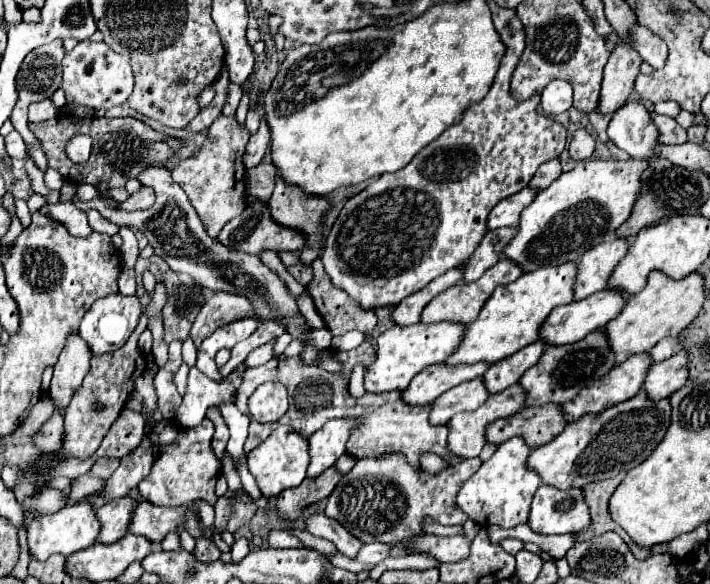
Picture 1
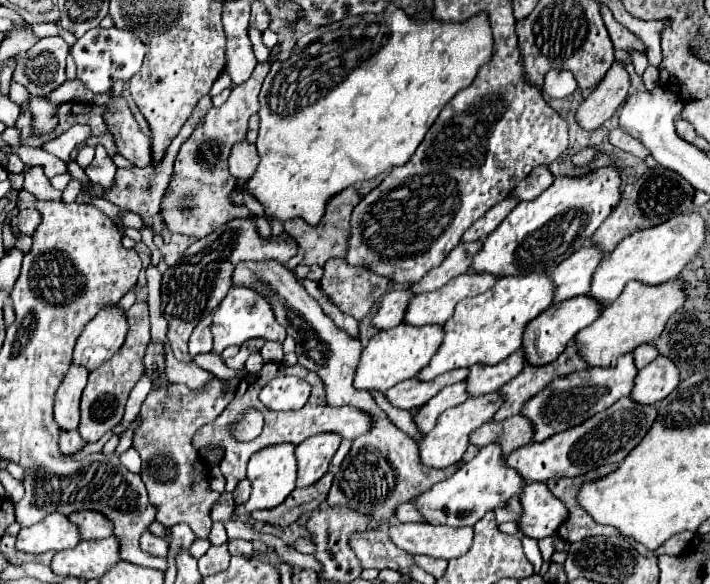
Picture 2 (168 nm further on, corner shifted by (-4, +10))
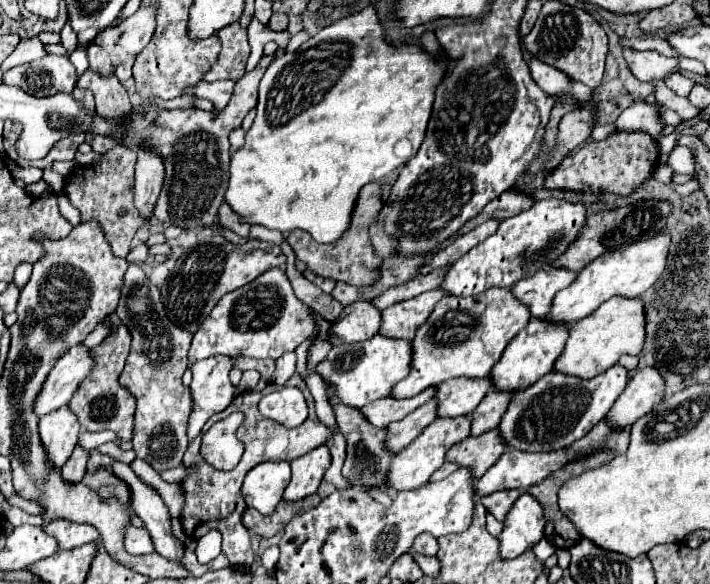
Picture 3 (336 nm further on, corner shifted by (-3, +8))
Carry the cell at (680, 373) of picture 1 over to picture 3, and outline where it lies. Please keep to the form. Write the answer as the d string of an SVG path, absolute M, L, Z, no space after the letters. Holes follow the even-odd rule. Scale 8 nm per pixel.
M652 366L642 368L630 378L606 418L612 426L630 426L644 414L652 412L664 400L664 394L666 384L662 374L658 374L658 370L654 370Z

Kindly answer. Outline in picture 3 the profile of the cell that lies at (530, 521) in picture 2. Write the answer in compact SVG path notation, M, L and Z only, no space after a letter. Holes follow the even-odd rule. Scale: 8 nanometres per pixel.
M520 494L520 498L510 508L504 530L500 534L500 556L516 558L524 550L532 548L544 538L546 520L542 518L542 506L532 494Z

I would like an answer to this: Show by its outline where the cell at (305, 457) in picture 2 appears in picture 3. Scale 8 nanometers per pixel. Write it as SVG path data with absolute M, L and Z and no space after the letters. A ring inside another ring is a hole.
M322 444L312 452L294 458L290 464L292 464L292 480L284 490L284 498L286 500L306 498L318 490L324 472L330 466L330 450L326 444Z

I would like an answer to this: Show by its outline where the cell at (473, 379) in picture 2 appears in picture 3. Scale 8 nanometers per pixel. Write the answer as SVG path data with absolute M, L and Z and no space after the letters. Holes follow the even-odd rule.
M454 378L438 386L438 416L462 416L476 410L482 398L494 390L492 378Z

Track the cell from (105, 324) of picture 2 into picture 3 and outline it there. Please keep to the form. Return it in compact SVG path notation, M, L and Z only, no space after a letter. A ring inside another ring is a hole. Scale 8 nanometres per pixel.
M82 342L78 346L72 346L52 368L48 374L42 392L34 404L34 410L38 416L44 416L64 404L70 402L74 396L74 390L82 384L84 378L88 378L90 370L94 368L94 356L90 348L86 348Z

